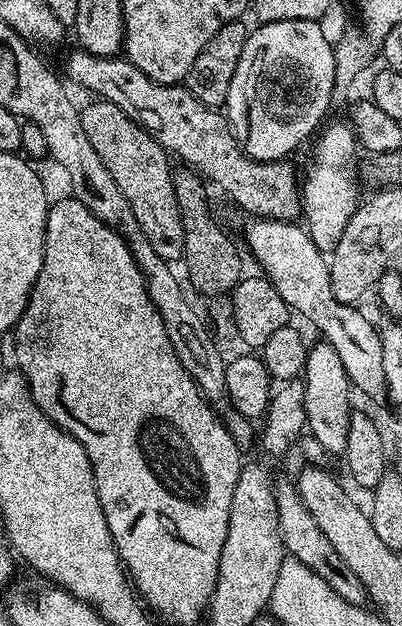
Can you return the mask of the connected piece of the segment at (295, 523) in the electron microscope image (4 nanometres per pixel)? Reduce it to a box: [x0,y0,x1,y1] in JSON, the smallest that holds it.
[274,479,368,604]

